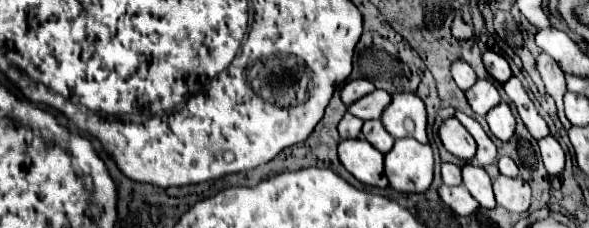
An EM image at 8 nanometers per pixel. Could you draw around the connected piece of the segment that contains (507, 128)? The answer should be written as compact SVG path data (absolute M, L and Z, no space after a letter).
M501 101L495 109L491 109L487 115L485 115L487 123L489 123L489 129L491 133L501 139L501 141L509 141L509 137L513 135L515 131L515 117L509 109L509 105L505 101Z

